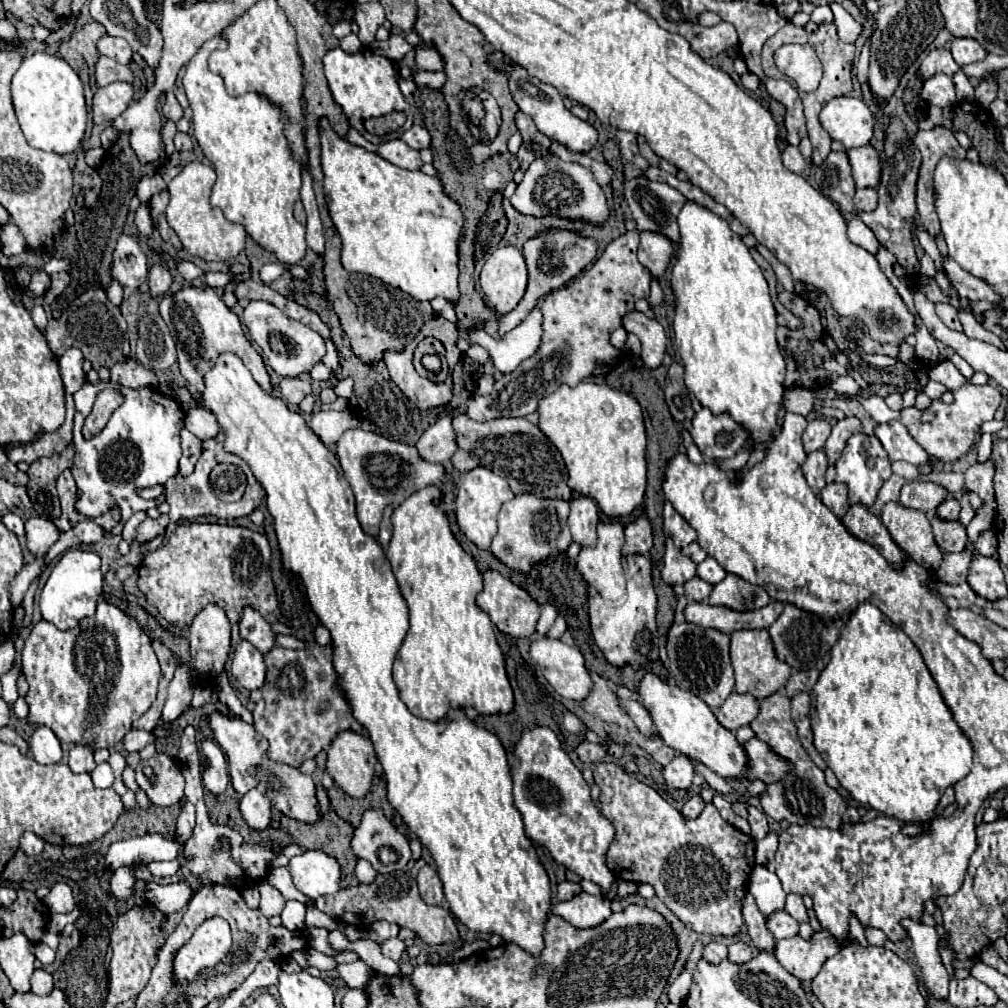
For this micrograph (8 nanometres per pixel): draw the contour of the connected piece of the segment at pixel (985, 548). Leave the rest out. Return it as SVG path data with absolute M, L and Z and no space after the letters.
M984 530L984 534L982 534L982 556L996 554L996 548L998 548L996 534L992 530Z

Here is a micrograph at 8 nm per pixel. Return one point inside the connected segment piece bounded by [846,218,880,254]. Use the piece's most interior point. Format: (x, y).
(858, 232)

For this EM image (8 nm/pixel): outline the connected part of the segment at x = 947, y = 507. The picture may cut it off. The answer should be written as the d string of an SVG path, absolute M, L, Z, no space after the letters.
M946 498L938 510L936 510L936 516L938 518L944 518L944 520L958 520L958 512L960 512L960 504L956 498Z

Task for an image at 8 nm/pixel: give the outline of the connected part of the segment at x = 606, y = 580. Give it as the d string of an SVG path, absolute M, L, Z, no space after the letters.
M600 522L596 546L582 548L578 554L578 572L600 592L604 600L616 600L624 596L626 580L620 564L622 546L624 526L620 522Z

